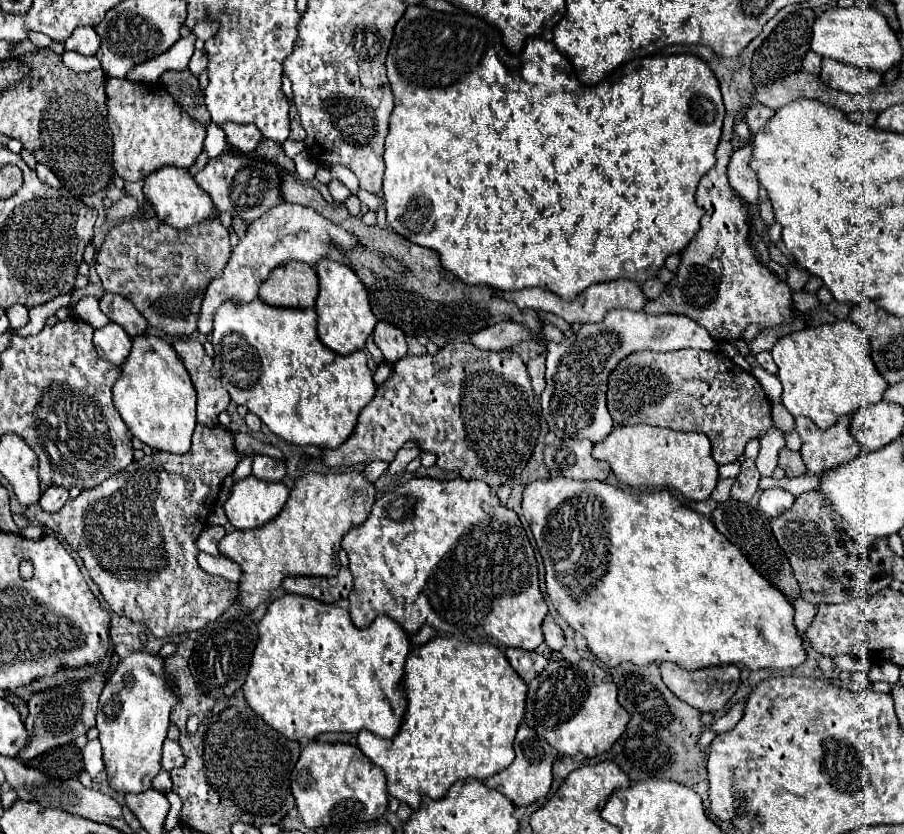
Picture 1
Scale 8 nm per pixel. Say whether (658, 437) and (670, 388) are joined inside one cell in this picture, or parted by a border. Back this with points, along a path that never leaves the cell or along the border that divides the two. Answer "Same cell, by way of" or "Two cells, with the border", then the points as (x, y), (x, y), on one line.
Two cells, with the border (615, 425), (644, 423), (650, 426), (671, 428), (677, 431), (703, 432), (710, 439), (712, 458), (719, 465)

